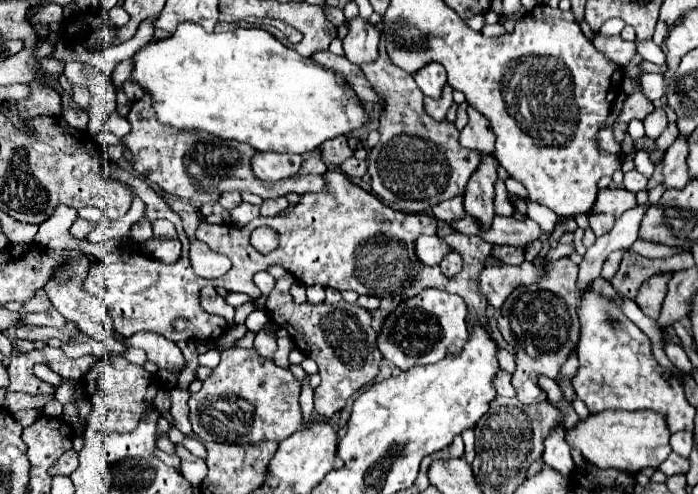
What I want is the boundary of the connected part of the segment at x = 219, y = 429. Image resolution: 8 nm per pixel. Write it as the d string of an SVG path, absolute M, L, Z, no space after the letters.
M225 349L221 363L203 383L201 391L191 393L191 423L193 431L203 441L221 443L259 443L283 441L301 429L299 407L301 383L289 369L277 367L261 357L255 349Z

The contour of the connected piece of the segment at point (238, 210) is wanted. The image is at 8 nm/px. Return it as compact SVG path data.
M241 203L231 211L231 223L235 227L243 227L249 221L253 221L255 217L259 217L259 205L251 205L251 203Z

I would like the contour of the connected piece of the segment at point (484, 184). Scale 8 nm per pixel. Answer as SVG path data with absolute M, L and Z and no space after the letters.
M483 155L479 169L467 183L465 189L465 211L473 215L481 227L489 227L493 221L493 185L497 181L497 159L493 155Z

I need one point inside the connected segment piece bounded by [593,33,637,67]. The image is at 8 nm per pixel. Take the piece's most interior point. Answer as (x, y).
(619, 51)

